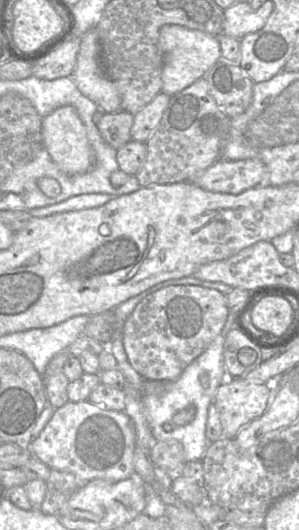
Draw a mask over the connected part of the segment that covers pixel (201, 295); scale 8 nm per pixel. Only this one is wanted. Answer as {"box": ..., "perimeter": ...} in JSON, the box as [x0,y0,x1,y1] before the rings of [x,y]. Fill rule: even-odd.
{"box":[123,285,229,381],"perimeter":[[[197,285],[164,287],[143,298],[126,319],[123,346],[132,367],[147,380],[173,381],[221,332],[229,315],[226,295]]]}

